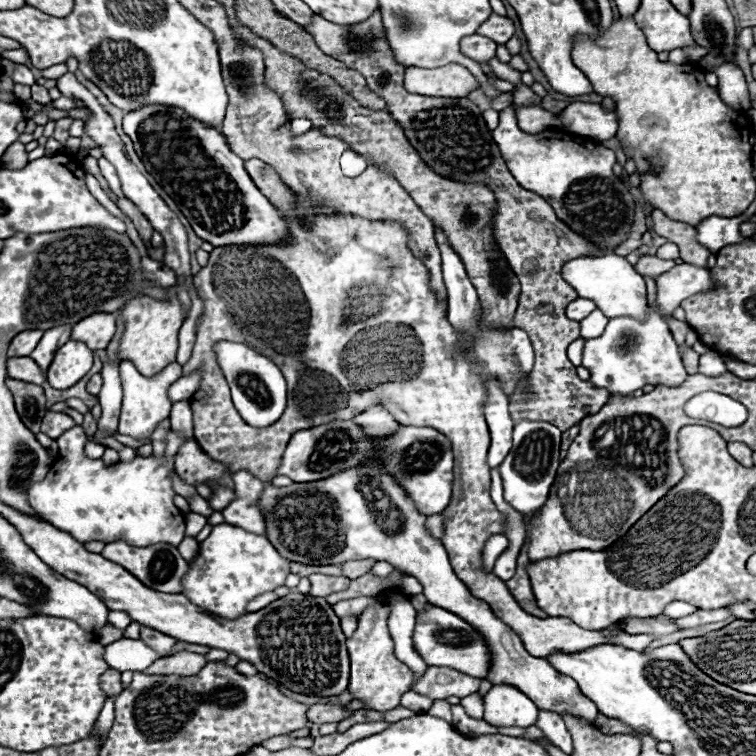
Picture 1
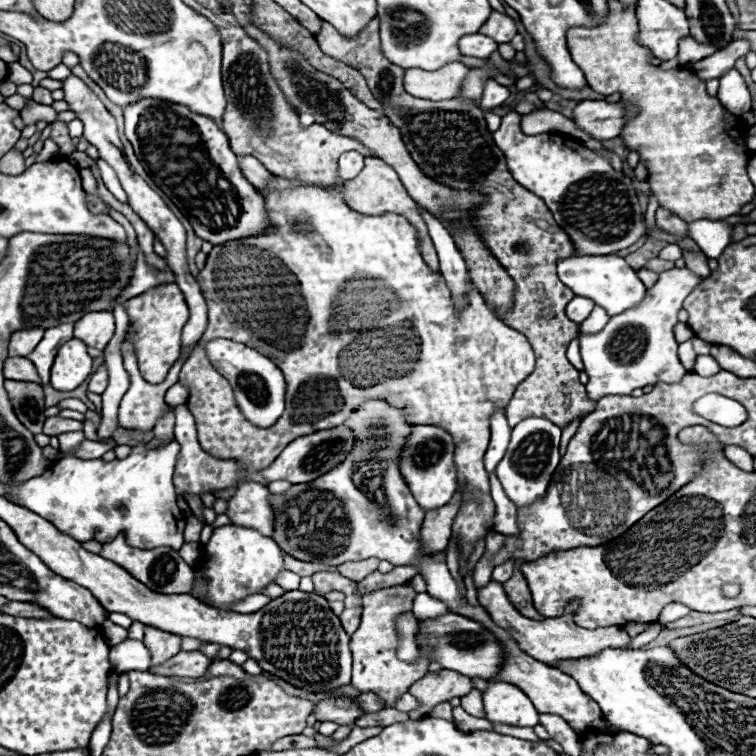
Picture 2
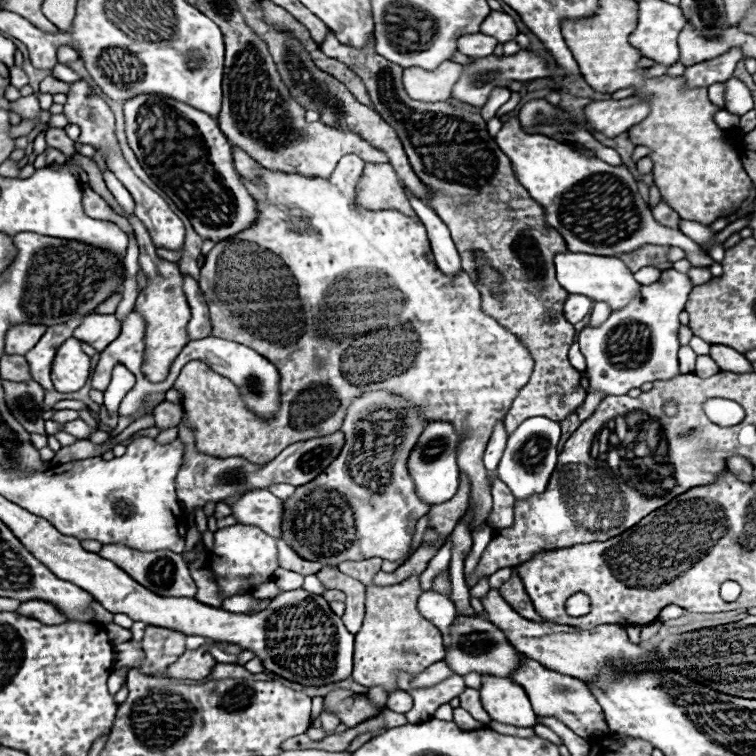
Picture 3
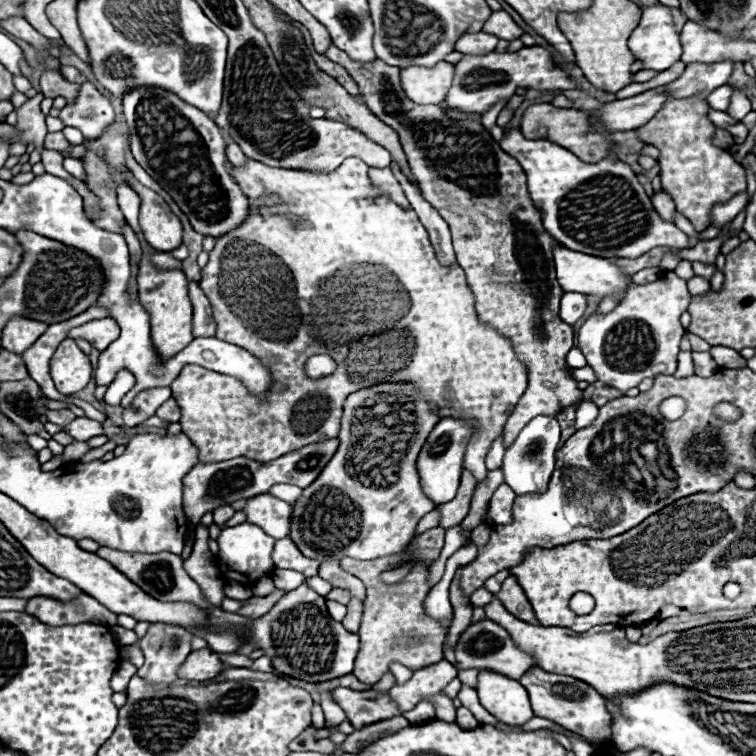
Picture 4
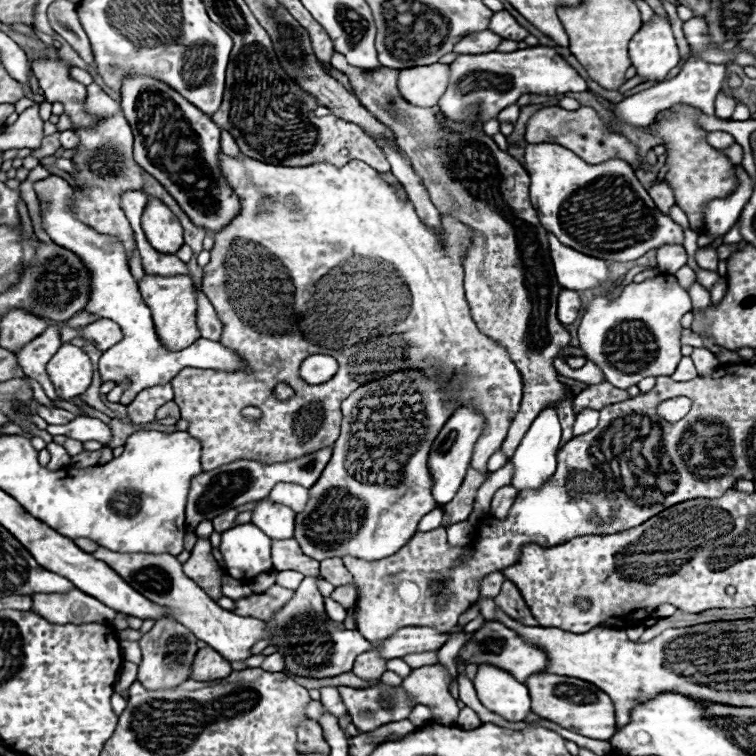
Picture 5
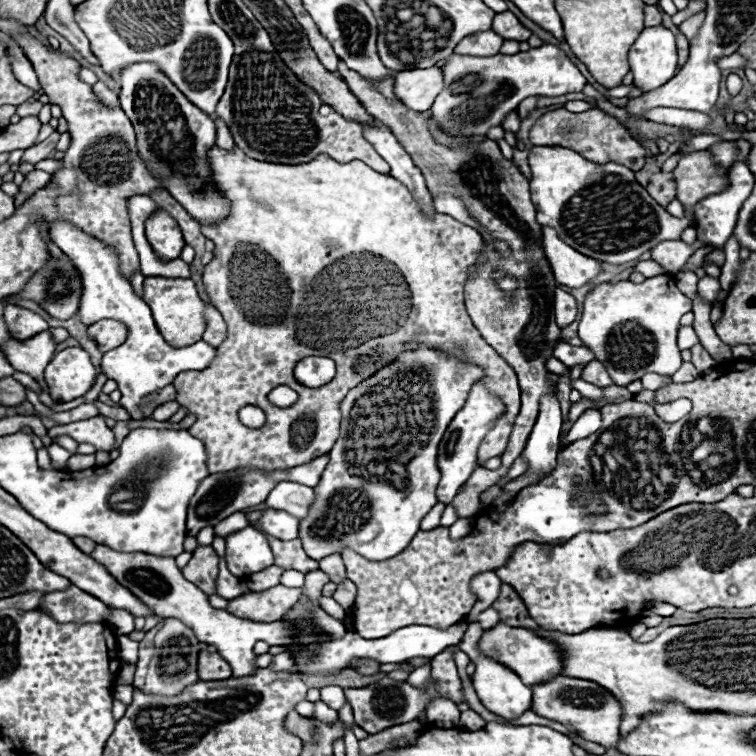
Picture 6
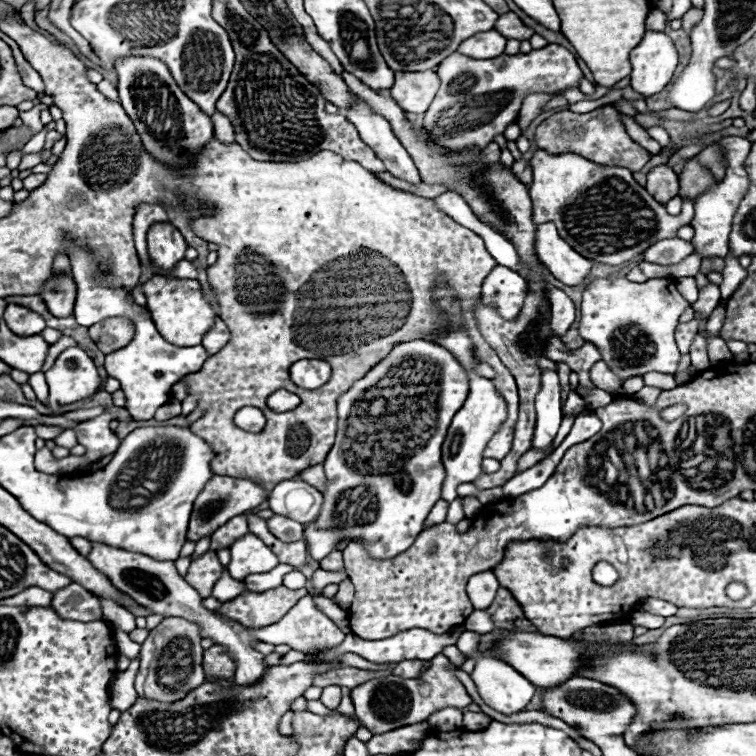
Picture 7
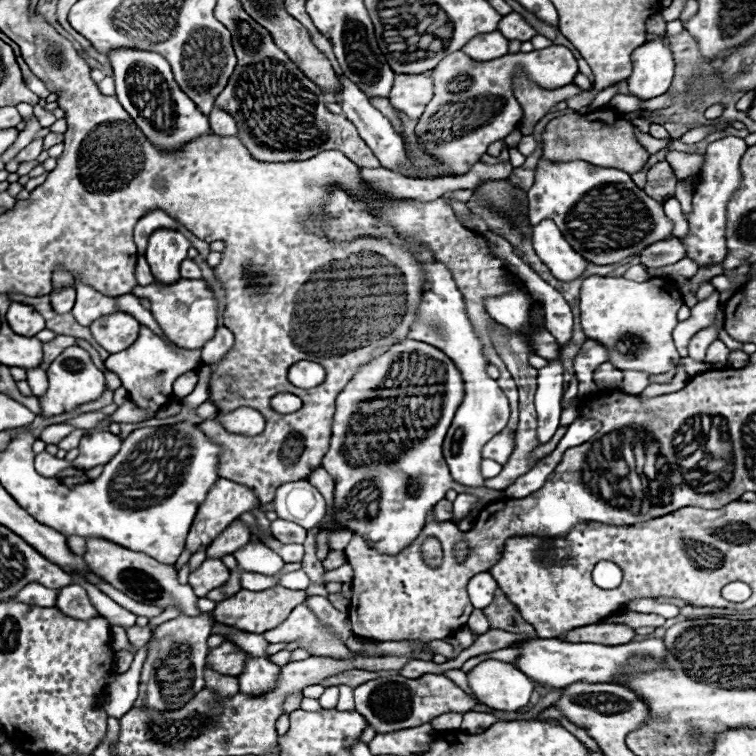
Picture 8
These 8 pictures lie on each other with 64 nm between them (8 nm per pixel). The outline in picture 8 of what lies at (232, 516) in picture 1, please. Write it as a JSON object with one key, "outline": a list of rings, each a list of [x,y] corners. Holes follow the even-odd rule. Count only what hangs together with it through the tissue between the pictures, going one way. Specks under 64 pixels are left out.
{"outline":[[[282,518],[274,520],[270,524],[270,530],[272,530],[274,538],[284,544],[304,544],[304,540],[306,540],[306,530],[302,526],[282,520]]]}

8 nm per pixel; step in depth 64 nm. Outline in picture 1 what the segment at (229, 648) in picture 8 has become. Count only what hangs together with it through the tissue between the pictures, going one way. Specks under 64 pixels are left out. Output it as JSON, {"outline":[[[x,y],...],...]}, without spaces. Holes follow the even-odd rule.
{"outline":[[[176,652],[168,658],[158,658],[150,668],[146,668],[146,674],[178,674],[178,676],[194,676],[202,666],[206,666],[206,658],[196,652]]]}

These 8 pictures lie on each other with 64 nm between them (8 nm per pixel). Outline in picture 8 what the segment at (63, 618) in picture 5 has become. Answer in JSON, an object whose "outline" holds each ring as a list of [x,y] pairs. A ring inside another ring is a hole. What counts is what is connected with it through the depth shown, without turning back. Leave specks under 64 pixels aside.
{"outline":[[[70,584],[70,586],[62,588],[60,594],[58,594],[56,606],[58,606],[64,614],[68,614],[68,616],[72,616],[72,618],[90,620],[90,618],[98,616],[98,612],[96,612],[96,608],[92,606],[92,602],[90,602],[86,590],[84,590],[82,586],[78,586],[78,584]]]}

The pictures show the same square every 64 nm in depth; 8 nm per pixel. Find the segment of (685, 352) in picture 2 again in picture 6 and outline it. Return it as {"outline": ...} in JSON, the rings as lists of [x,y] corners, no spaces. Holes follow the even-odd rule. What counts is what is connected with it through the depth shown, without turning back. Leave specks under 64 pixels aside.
{"outline":[[[684,362],[682,366],[680,366],[680,370],[672,376],[672,380],[676,382],[676,384],[684,384],[684,382],[692,382],[694,378],[698,378],[700,376],[700,372],[690,364],[690,362]]]}

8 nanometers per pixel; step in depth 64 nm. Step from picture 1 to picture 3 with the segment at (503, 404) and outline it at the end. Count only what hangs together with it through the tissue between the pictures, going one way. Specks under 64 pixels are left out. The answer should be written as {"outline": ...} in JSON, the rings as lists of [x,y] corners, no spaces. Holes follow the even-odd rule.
{"outline":[[[498,422],[496,428],[494,428],[494,432],[492,432],[492,438],[488,442],[488,448],[484,452],[484,464],[486,464],[488,472],[496,472],[498,462],[502,458],[502,450],[506,448],[506,440],[508,440],[508,436],[506,436],[504,424]]]}

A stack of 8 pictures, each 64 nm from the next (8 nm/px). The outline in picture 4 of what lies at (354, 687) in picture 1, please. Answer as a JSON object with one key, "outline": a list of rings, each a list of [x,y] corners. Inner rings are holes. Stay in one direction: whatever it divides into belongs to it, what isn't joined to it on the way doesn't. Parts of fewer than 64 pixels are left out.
{"outline":[[[432,528],[426,530],[424,534],[418,534],[410,546],[404,552],[398,552],[390,558],[376,558],[370,562],[358,562],[354,558],[342,558],[340,566],[360,578],[366,586],[366,600],[364,600],[364,614],[362,614],[362,624],[360,624],[360,642],[362,648],[356,656],[354,670],[352,674],[366,684],[376,684],[386,672],[390,662],[400,662],[408,666],[410,670],[420,670],[426,666],[432,666],[444,658],[442,654],[442,644],[448,632],[450,622],[440,622],[434,620],[426,614],[424,610],[424,598],[428,596],[428,574],[430,566],[440,558],[442,546],[444,546],[444,532],[442,528]],[[412,564],[410,572],[406,578],[402,578],[396,584],[384,584],[380,580],[380,574],[398,566]]]}

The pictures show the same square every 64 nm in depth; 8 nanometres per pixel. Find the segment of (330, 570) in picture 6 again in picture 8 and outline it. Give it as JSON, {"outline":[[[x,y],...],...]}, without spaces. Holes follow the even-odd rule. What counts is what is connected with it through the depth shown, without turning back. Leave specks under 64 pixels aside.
{"outline":[[[330,550],[328,558],[324,560],[324,568],[326,568],[326,570],[334,570],[334,568],[338,568],[338,566],[342,566],[342,564],[346,564],[344,552],[342,552],[342,550]]]}

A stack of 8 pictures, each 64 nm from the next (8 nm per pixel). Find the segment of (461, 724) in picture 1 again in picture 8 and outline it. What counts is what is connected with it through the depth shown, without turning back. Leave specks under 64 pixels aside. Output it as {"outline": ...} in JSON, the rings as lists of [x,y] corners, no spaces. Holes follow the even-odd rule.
{"outline":[[[470,712],[470,714],[464,714],[464,722],[462,722],[460,730],[468,732],[468,734],[482,734],[482,730],[488,730],[494,722],[498,722],[498,718],[492,714]]]}

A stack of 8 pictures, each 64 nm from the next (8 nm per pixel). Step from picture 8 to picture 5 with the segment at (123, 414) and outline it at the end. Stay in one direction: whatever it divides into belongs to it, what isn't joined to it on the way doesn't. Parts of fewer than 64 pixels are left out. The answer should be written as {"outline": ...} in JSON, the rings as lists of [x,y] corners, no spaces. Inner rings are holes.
{"outline":[[[78,416],[76,420],[72,420],[68,424],[60,424],[60,426],[50,424],[46,430],[48,432],[60,432],[60,434],[74,438],[74,440],[80,440],[80,442],[96,440],[104,446],[108,446],[108,442],[112,438],[112,432],[104,422],[100,422],[98,418],[84,418],[84,416]]]}

